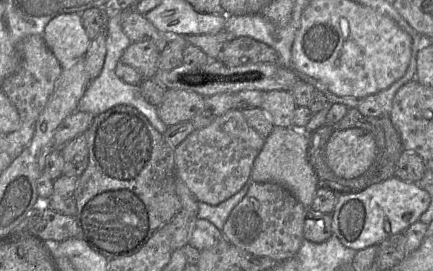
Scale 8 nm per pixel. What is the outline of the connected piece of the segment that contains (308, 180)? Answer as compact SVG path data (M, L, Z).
M274 126L254 160L250 177L254 182L274 182L284 186L309 209L320 184L316 171L309 161L308 134L294 127Z

